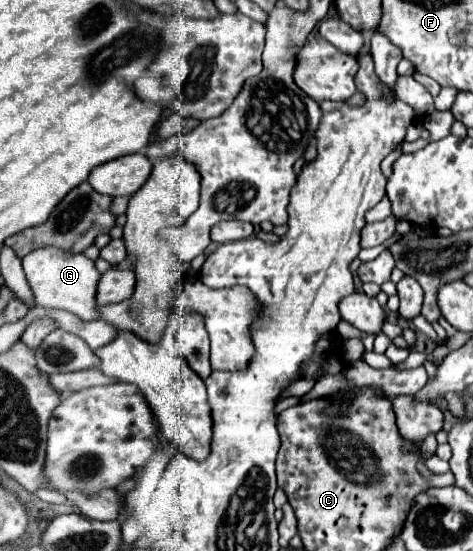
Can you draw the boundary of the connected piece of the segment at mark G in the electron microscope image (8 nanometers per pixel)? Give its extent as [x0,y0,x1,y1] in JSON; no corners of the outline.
[22,247,100,321]

